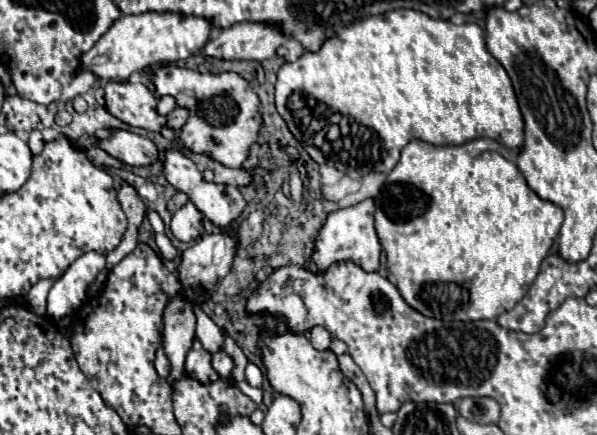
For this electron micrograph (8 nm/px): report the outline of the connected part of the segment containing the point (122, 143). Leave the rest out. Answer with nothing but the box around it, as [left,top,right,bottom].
[99,131,159,167]

